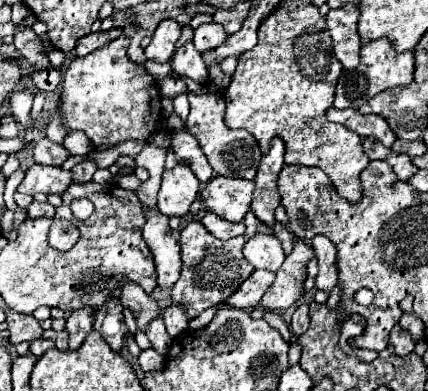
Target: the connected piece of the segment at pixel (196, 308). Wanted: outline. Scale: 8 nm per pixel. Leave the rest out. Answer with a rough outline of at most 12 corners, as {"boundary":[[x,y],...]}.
{"boundary":[[190,221],[180,233],[174,305],[188,319],[222,305],[254,267],[242,237],[220,241]]}

